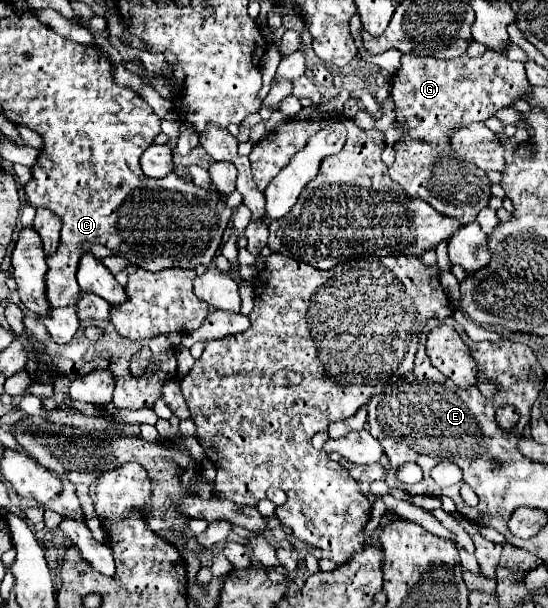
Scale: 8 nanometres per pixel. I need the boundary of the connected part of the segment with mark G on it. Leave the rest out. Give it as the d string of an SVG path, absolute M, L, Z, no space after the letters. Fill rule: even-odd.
M491 49L477 59L463 55L459 59L445 61L404 54L401 67L391 75L389 95L395 103L395 121L401 123L405 131L395 143L395 161L389 165L389 177L411 197L427 201L439 213L463 223L473 223L491 199L487 173L477 165L457 165L459 159L443 157L453 157L453 131L467 127L473 121L483 123L499 109L511 107L515 101L531 95L525 65Z

